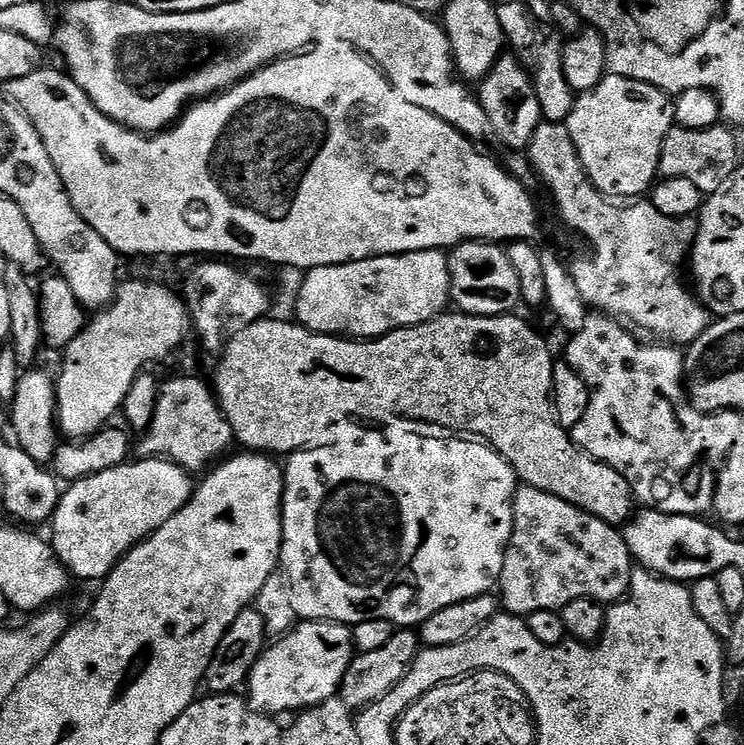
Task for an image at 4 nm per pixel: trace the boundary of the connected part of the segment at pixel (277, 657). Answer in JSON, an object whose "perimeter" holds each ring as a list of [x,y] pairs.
{"perimeter":[[[332,620],[300,622],[272,643],[265,647],[246,681],[246,699],[257,712],[296,714],[339,693],[340,683],[354,655],[349,625],[336,624]]]}

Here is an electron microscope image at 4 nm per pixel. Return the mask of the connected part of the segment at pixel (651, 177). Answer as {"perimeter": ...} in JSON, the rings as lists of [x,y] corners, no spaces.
{"perimeter":[[[611,74],[605,75],[602,82],[598,82],[598,86],[594,86],[594,90],[589,92],[579,93],[576,97],[576,105],[572,113],[568,115],[566,121],[568,129],[570,130],[570,138],[574,142],[578,150],[578,156],[590,178],[592,185],[597,188],[603,196],[609,198],[620,198],[616,196],[628,196],[624,198],[640,198],[640,196],[649,191],[657,183],[658,173],[660,171],[660,155],[662,154],[662,142],[666,142],[666,134],[670,134],[670,130],[676,124],[676,105],[673,97],[669,93],[664,92],[660,88],[655,88],[653,84],[646,82],[638,82],[634,78],[622,78],[621,76],[614,76]]]}

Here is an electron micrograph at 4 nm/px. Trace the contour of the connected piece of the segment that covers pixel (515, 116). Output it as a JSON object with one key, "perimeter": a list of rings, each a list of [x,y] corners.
{"perimeter":[[[501,54],[494,62],[492,71],[479,81],[480,105],[486,110],[491,131],[505,144],[508,150],[527,149],[534,138],[534,130],[542,122],[536,88],[532,85],[532,72],[521,62],[519,55]]]}

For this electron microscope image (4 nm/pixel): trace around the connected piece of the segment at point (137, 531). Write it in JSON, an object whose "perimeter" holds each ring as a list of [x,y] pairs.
{"perimeter":[[[143,458],[133,464],[122,462],[113,468],[101,472],[93,472],[84,480],[73,480],[63,489],[56,513],[52,515],[50,529],[50,543],[56,552],[56,557],[64,563],[73,577],[80,580],[103,581],[109,576],[112,567],[136,544],[148,539],[154,530],[158,530],[178,510],[192,500],[194,480],[187,468],[181,468],[173,460],[163,458]]]}

